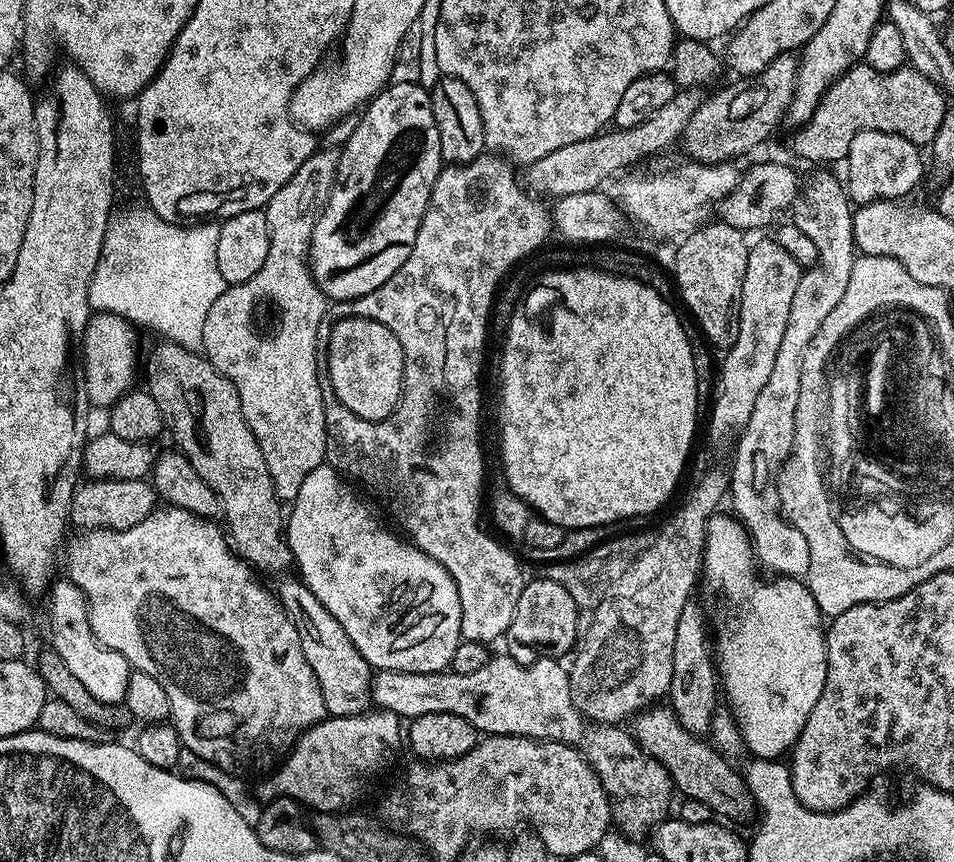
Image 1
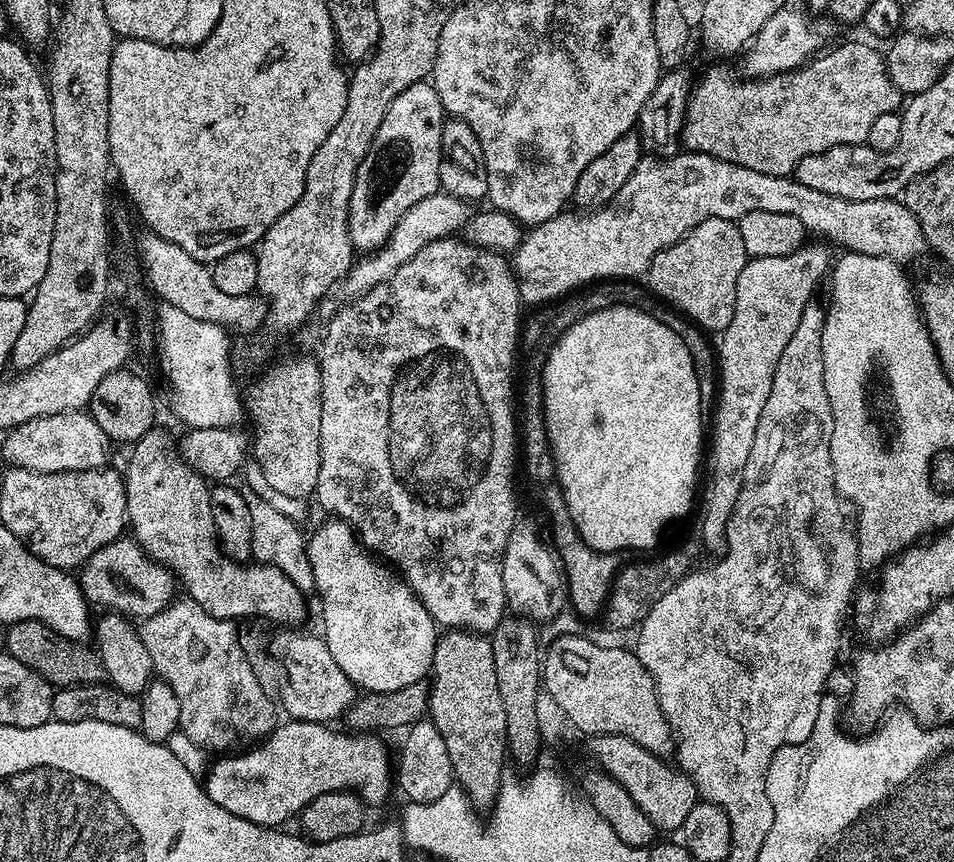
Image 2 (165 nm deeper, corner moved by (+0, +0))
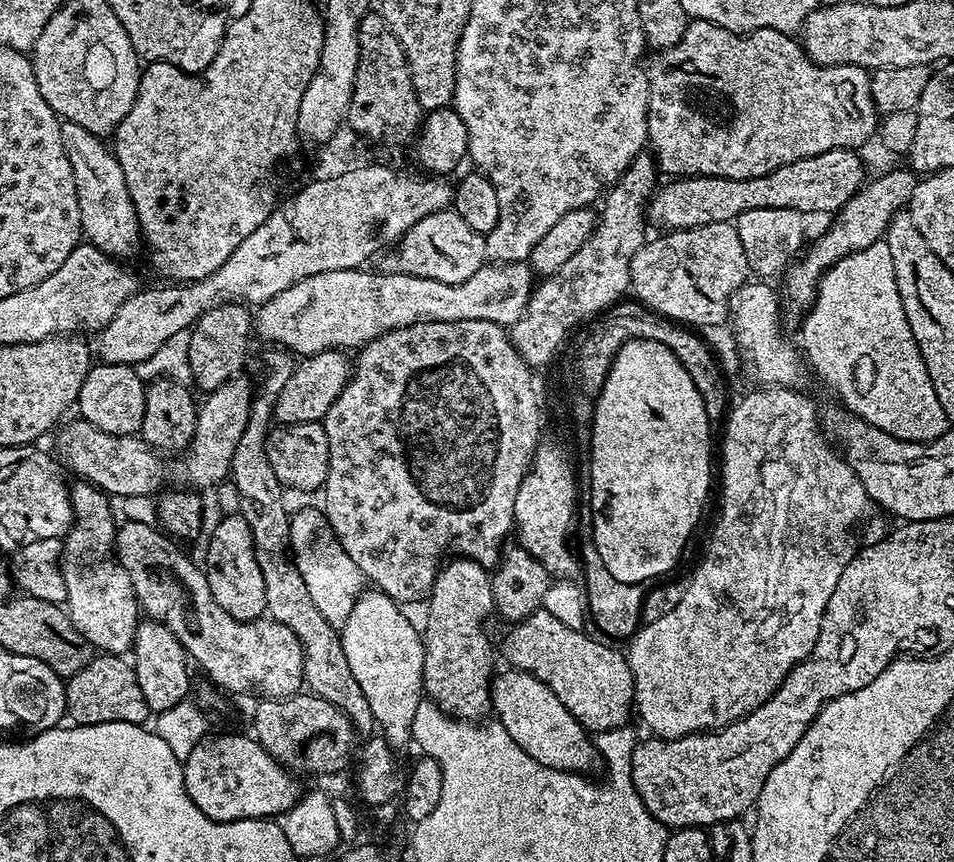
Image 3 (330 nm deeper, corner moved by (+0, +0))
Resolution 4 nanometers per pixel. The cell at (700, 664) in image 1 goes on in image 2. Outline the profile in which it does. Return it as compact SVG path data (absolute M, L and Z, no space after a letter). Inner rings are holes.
M820 242L805 243L796 252L778 258L749 259L738 274L738 290L734 318L719 337L718 344L718 399L716 415L710 424L712 449L706 452L708 485L703 485L704 513L700 516L698 539L703 551L723 553L728 547L726 530L734 502L742 490L746 474L746 462L754 446L754 434L758 430L758 418L770 398L770 386L774 386L774 370L786 342L794 335L794 329L802 318L802 310L813 299L820 279L830 268L828 252Z

